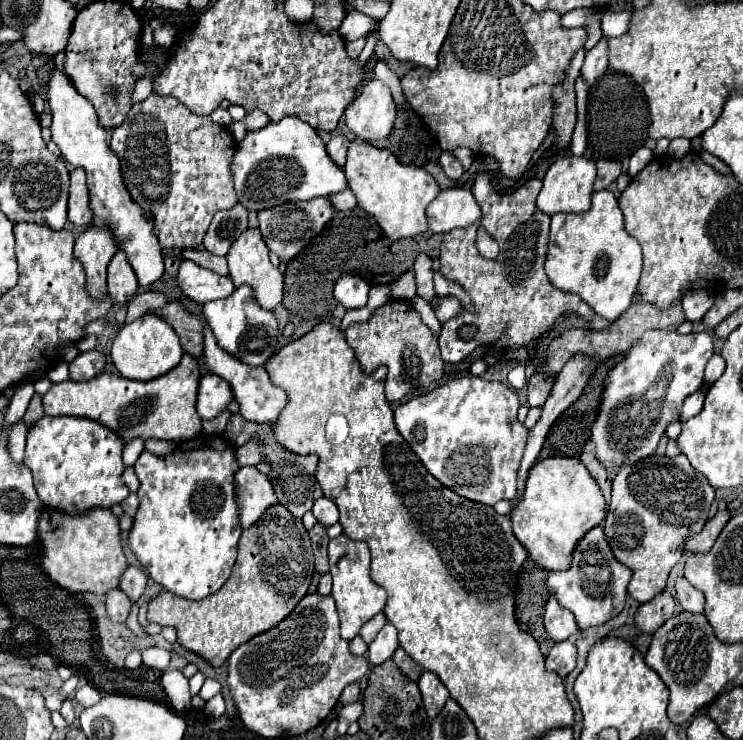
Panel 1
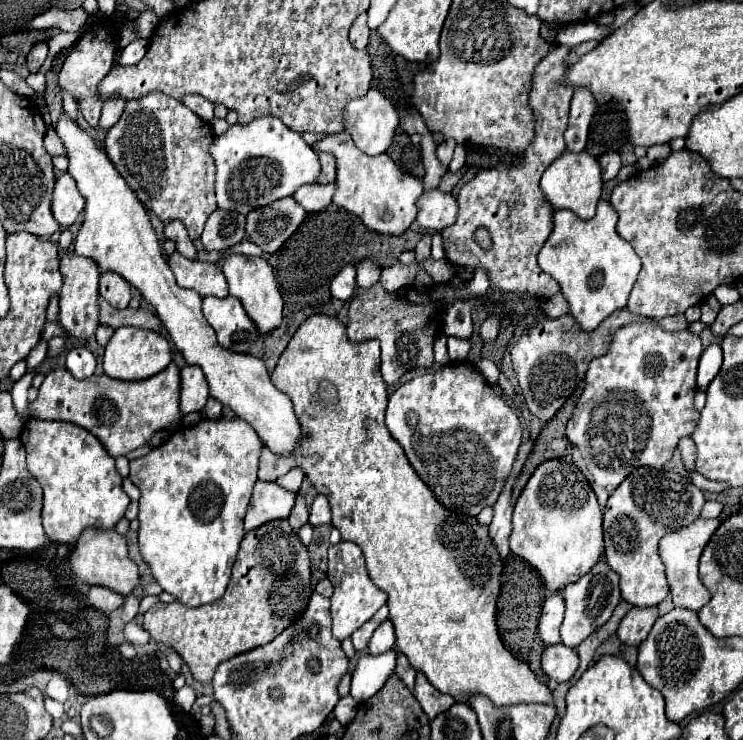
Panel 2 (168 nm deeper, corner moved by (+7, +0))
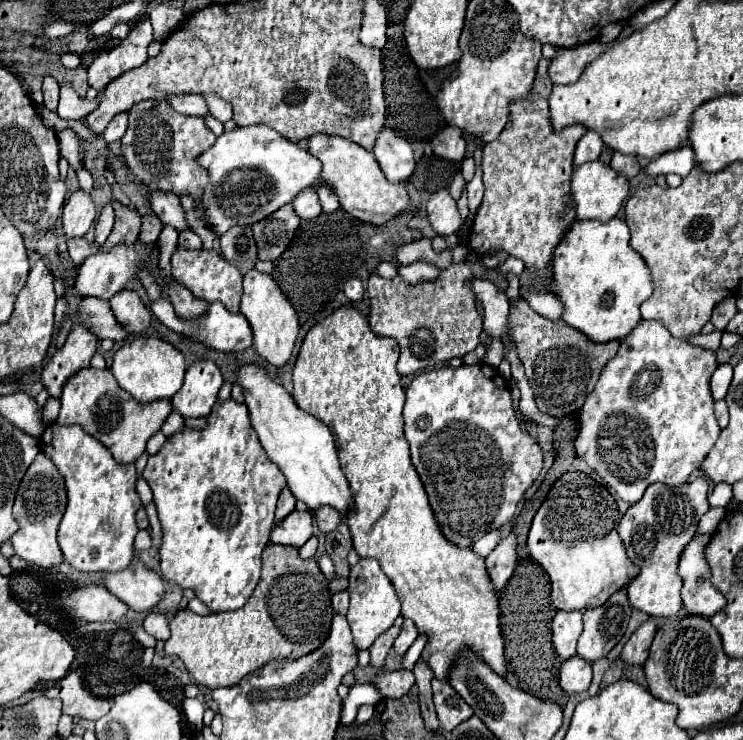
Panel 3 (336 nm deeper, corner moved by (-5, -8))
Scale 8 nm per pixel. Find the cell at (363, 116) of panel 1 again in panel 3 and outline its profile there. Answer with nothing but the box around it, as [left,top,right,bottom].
[372,127,416,181]

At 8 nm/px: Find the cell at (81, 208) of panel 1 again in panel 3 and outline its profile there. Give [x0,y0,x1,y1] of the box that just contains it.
[62,189,96,237]

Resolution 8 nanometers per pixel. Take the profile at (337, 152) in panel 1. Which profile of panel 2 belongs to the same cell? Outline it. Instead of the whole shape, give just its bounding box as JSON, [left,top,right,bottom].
[316,153,336,183]

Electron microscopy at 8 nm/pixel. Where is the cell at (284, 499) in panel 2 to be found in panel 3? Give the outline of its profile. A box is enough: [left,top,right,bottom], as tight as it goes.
[270,509,312,547]

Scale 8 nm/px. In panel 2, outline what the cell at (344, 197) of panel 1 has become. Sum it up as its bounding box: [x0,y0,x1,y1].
[294,183,334,213]

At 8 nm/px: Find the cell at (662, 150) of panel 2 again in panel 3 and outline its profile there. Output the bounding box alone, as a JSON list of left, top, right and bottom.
[646,147,694,177]

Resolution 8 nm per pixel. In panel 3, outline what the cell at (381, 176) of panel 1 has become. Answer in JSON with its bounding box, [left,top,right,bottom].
[308,135,410,225]

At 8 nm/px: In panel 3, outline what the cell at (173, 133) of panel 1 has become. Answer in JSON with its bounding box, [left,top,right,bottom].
[122,99,216,229]

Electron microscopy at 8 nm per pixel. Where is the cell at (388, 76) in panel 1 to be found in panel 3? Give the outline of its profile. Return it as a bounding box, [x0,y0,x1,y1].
[448,171,464,201]

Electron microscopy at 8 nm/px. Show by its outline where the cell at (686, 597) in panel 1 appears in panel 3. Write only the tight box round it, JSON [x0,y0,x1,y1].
[678,535,726,617]

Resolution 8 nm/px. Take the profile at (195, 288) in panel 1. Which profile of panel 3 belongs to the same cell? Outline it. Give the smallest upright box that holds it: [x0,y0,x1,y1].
[172,249,242,313]

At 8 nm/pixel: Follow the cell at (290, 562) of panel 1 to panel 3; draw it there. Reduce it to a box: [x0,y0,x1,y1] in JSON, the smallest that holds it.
[164,545,332,689]

